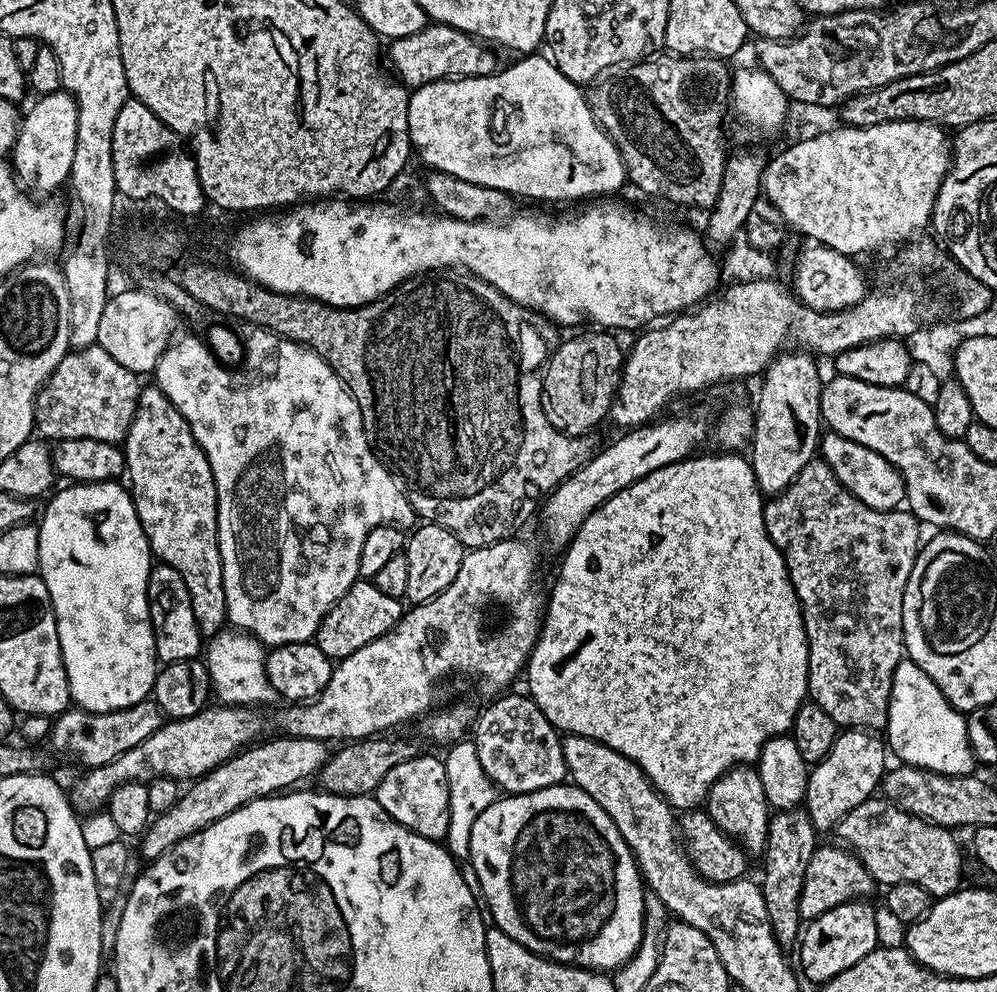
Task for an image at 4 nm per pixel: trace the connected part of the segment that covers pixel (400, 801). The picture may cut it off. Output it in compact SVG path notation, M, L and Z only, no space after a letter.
M421 754L410 758L410 762L402 762L402 766L394 766L394 770L390 770L390 774L386 774L386 778L382 778L376 787L374 799L391 820L398 821L411 832L437 842L447 837L450 826L450 794L444 761L439 755Z

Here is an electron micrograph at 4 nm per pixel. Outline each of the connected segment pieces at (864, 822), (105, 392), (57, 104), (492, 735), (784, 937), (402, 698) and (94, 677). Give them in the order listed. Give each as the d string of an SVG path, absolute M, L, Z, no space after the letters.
M873 798L862 802L862 806L854 806L846 818L834 830L840 835L839 843L847 846L864 865L877 885L887 886L898 882L914 882L914 886L922 886L934 898L948 896L961 887L960 879L964 876L964 856L960 853L960 844L947 828L931 824L909 812L903 812L896 804L883 798Z
M97 343L89 348L70 350L36 395L35 431L52 442L98 438L102 442L120 444L128 436L141 387L138 376L116 362Z
M62 88L54 94L39 97L35 102L21 119L10 164L17 187L21 191L38 195L52 192L63 183L65 185L72 175L78 112L76 100Z
M508 694L497 695L500 697L474 720L474 743L482 770L504 794L533 792L565 783L568 771L566 758L562 758L561 733L542 714L531 695L504 695Z
M803 807L776 812L768 821L768 833L762 853L764 873L758 876L758 883L762 890L762 898L766 898L766 914L770 918L774 938L785 950L791 949L791 944L793 947L802 935L802 886L806 882L806 866L810 866L810 858L818 847L816 839L817 830Z
M516 539L500 540L497 544L492 544L488 548L474 548L465 551L462 558L462 566L458 566L458 578L454 578L454 582L450 582L450 586L446 586L446 590L442 594L438 594L426 604L417 604L409 607L390 631L378 638L374 638L374 642L366 642L366 646L362 646L362 650L354 650L354 654L350 654L345 660L339 661L332 669L330 682L320 691L316 699L293 703L281 714L279 731L283 735L297 736L298 738L314 738L315 740L323 740L325 742L333 742L332 740L340 740L336 742L351 742L354 740L366 740L369 736L399 729L396 728L399 724L404 724L407 720L412 719L415 721L417 718L423 717L425 714L433 711L435 704L432 703L436 700L436 691L439 690L440 683L452 671L456 671L460 676L477 676L482 683L489 684L492 688L500 688L496 690L507 689L504 687L519 672L521 675L525 671L528 656L532 653L536 639L540 636L540 625L546 607L545 597L543 595L540 597L540 584L536 581L536 552L526 541Z
M73 483L71 486L64 487L68 488L62 489L60 493L57 491L51 497L53 500L49 502L48 509L44 512L44 517L38 520L38 527L40 529L40 566L38 575L46 582L46 590L50 590L50 602L56 615L60 649L62 650L62 658L66 666L68 689L72 695L71 703L75 707L84 709L86 712L113 712L114 710L122 710L151 697L152 687L156 681L156 673L158 671L156 647L154 646L156 635L152 629L152 619L150 618L150 610L148 609L148 575L152 573L154 567L152 548L149 546L146 534L142 530L142 522L138 522L138 514L132 501L132 493L123 483Z

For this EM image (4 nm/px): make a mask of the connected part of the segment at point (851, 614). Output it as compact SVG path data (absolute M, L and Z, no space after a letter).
M815 458L793 478L788 486L769 499L764 505L764 521L766 530L774 542L774 546L784 555L784 565L788 571L788 580L794 586L796 597L800 600L800 613L804 616L804 632L808 636L808 696L811 703L822 706L830 718L844 730L884 730L888 726L888 703L890 702L890 686L894 678L894 670L905 659L904 631L902 630L902 598L906 590L906 582L910 578L910 570L914 570L916 556L922 547L920 536L921 521L908 510L874 510L866 506L854 494L850 494L838 482L838 478L825 460Z

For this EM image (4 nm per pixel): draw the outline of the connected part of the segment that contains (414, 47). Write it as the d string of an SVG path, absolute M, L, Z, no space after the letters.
M435 22L418 30L418 34L391 41L389 48L392 49L389 52L387 49L386 56L387 59L388 56L392 59L392 64L396 67L395 75L412 88L421 88L435 80L451 80L461 76L491 76L498 68L496 56L492 53L495 51L485 41L477 40L457 28Z

